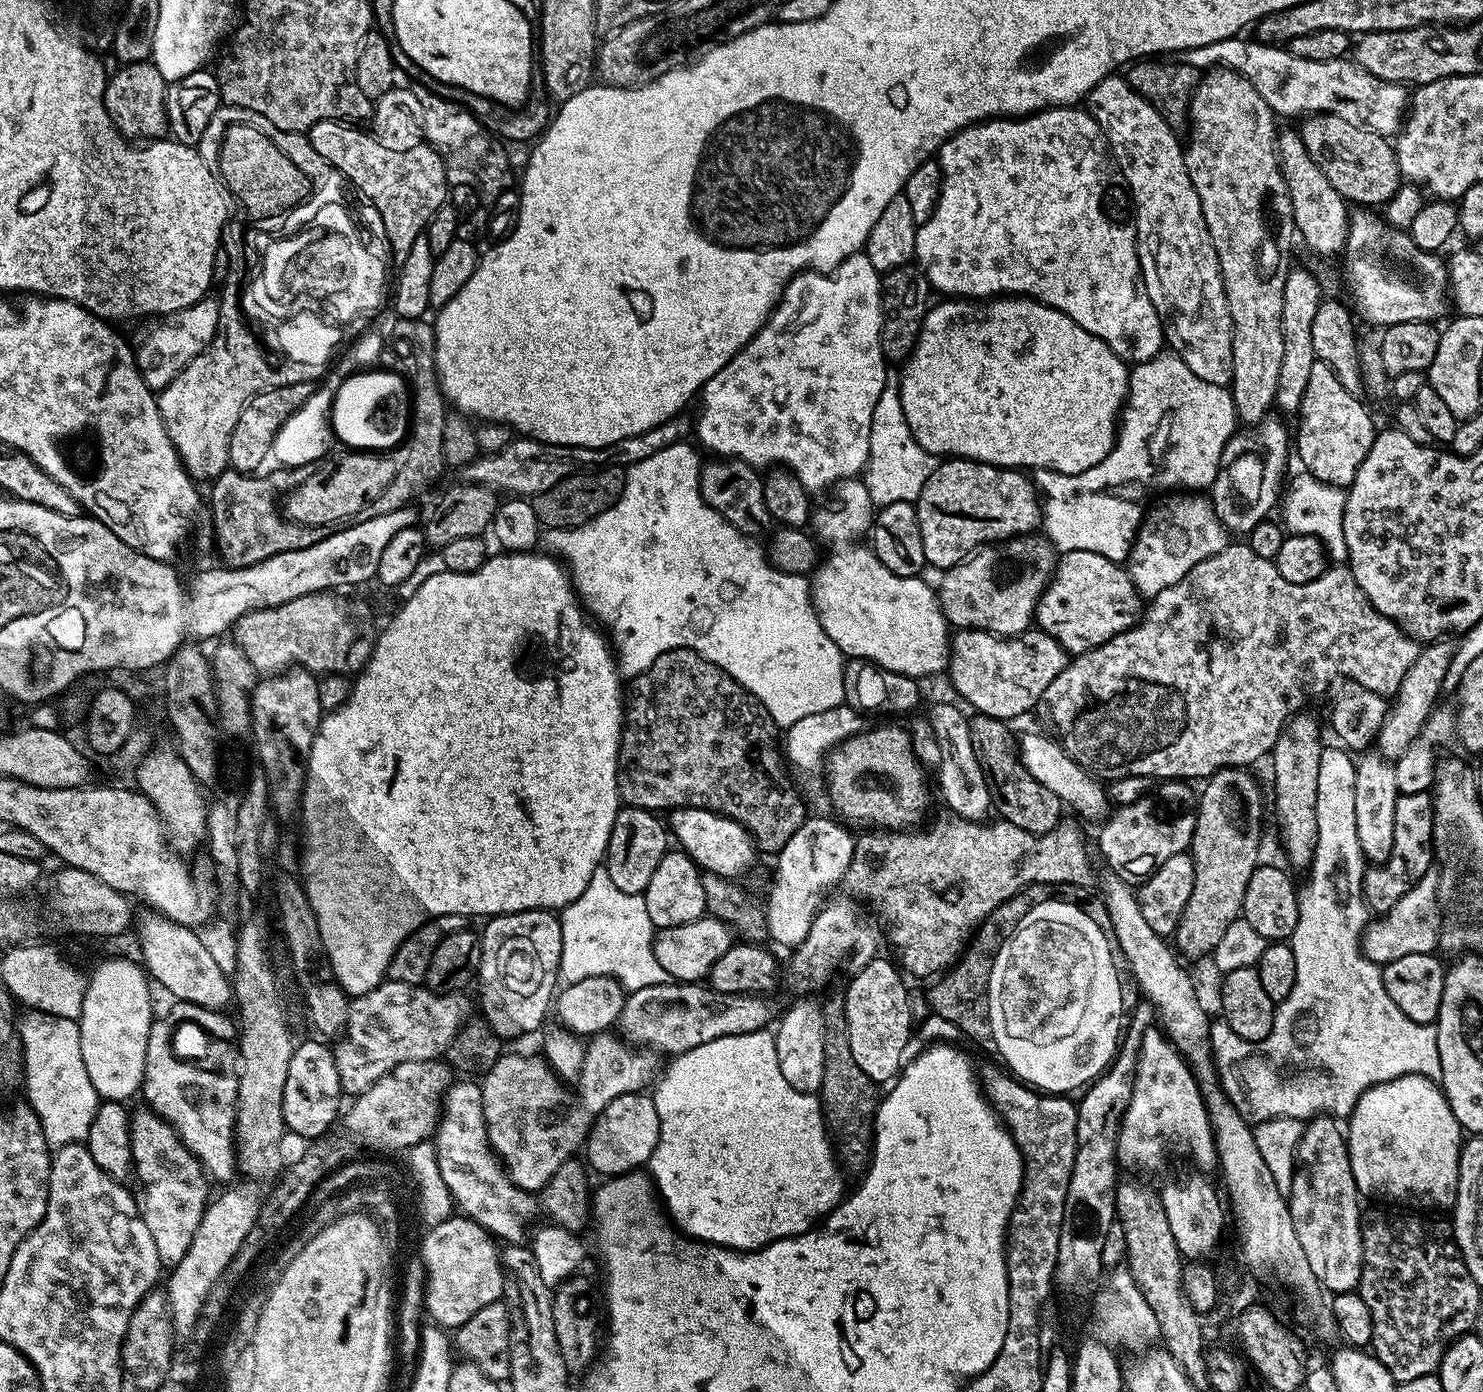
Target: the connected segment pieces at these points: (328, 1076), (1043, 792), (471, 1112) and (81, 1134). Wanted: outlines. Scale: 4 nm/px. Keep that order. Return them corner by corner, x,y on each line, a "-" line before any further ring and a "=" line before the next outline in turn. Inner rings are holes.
308,1040
305,1042
305,1044
302,1044
302,1042
297,1043
295,1045
295,1048
293,1050
293,1056
290,1058
290,1066
287,1071
286,1075
286,1084
285,1084
285,1090
282,1093
282,1118
284,1119
284,1127
287,1129
289,1133
292,1132
296,1136
305,1136
305,1141
311,1142
314,1139
316,1139
319,1136
325,1135
329,1131
328,1128
331,1126
332,1123
337,1123
338,1117
341,1115
342,1112
342,1104
340,1108
340,1099
342,1099
342,1093
340,1090
340,1079
338,1078
338,1066
336,1065
336,1054
335,1051
331,1047
328,1048
324,1044
319,1044
316,1040
=
973,715
970,720
972,726
972,745
976,748
976,755
994,789
994,808
1003,819
1014,822
1014,826
1022,826
1022,830
1033,832
1041,836
1057,824
1061,823
1060,808
1062,802
1042,782
1038,782
1024,768
1018,755
1018,744
1012,740
1012,732
1003,720
996,720
993,716
=
468,1078
461,1080
464,1080
461,1084
453,1083
448,1089
434,1133
440,1177
463,1215
482,1225
497,1241
519,1245
524,1240
524,1227
538,1212
537,1197
512,1184
499,1163
492,1164
494,1156
484,1124
480,1084
471,1084
=
28,1010
24,1013
18,1020
20,1045
24,1051
24,1079
22,1081
22,1088
23,1091
28,1091
27,1103
34,1110
34,1114
38,1114
46,1142
53,1149
57,1149
67,1144
79,1144
87,1141
90,1134
90,1124
94,1122
102,1099
97,1094
86,1072
86,1065
82,1060
79,1023
68,1017
58,1017
54,1014
35,1010

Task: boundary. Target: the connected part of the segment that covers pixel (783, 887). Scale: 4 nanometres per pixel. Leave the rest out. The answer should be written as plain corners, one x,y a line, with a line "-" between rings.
824,814
814,815
816,816
812,817
811,815
804,820
802,826
794,832
790,841
786,842
786,846
782,848
780,853
777,853
776,860
778,862
774,882
768,900
764,902
769,939
772,942
778,942
782,946
790,946
790,948
800,947
808,939
813,918
823,905
824,894
843,881
845,873
849,870
850,862
853,860
856,840
849,833
851,831
833,817
830,817
830,819
824,817

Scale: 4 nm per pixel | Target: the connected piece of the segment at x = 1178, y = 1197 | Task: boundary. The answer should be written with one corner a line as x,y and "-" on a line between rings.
1196,1175
1200,1176
1184,1176
1159,1189
1160,1201
1170,1222
1170,1234
1174,1234
1174,1242
1178,1242
1180,1253
1192,1262
1208,1258
1219,1246
1224,1236
1224,1216
1226,1220
1226,1204
1218,1188
1216,1193
1215,1186
1204,1177
1207,1175

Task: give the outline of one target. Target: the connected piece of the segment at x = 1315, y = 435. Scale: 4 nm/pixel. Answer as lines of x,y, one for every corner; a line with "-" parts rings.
1323,362
1316,363
1310,370
1306,390
1302,394
1300,429
1294,432
1294,452
1300,455
1303,471
1335,488
1347,490
1358,474
1358,466
1370,454
1378,425
1372,421
1368,408
1351,392
1349,385
1340,375

